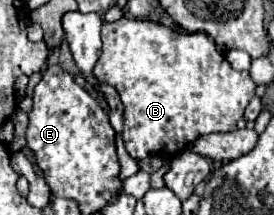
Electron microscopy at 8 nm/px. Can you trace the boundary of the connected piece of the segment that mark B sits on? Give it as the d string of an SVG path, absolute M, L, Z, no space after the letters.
M128 20L102 26L102 54L94 66L94 76L114 86L124 104L124 146L126 152L142 160L146 156L162 156L170 160L186 150L196 138L218 132L232 132L244 116L248 102L254 98L256 84L248 72L232 70L214 40L202 32L176 32L148 20Z

